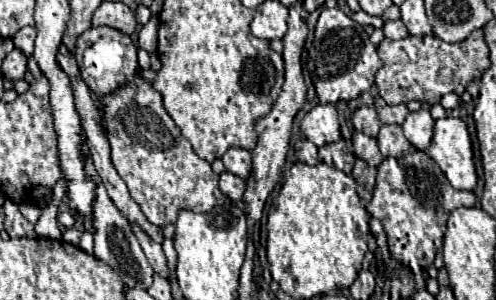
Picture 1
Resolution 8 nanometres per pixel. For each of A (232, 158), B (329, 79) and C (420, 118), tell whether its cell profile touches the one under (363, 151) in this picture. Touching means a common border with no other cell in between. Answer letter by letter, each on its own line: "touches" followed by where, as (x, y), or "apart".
A: apart
B: apart
C: apart

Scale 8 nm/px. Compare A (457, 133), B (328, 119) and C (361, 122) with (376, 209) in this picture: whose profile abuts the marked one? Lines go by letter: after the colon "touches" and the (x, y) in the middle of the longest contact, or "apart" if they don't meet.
A: touches (444, 174)
B: apart
C: apart

